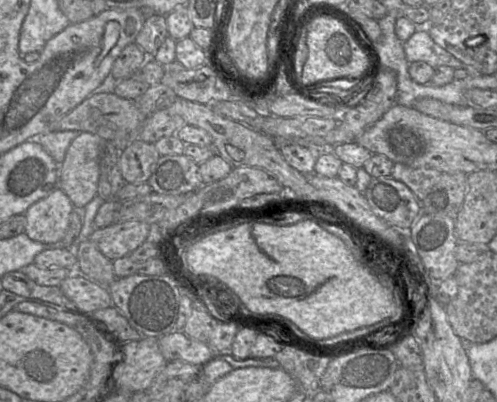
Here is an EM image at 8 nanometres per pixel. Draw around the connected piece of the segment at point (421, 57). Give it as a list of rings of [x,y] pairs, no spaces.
[[[418,26],[417,31],[403,43],[406,59],[409,63],[424,61],[433,68],[445,65],[454,69],[466,69],[469,76],[480,76],[474,67],[455,58],[436,44],[430,36],[427,26]]]

